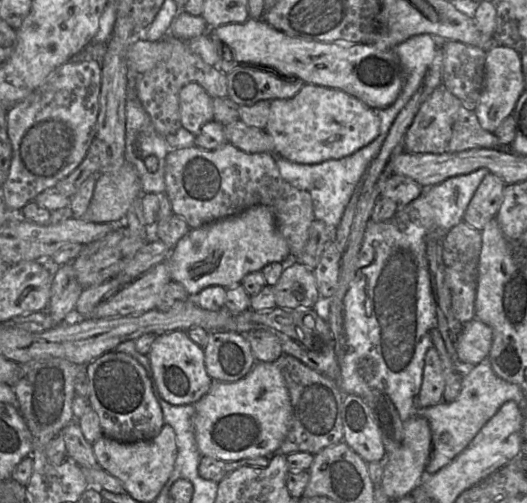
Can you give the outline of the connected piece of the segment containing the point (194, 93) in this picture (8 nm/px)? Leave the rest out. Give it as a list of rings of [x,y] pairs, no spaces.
[[[188,83],[179,93],[179,108],[181,126],[197,136],[201,128],[213,121],[212,97],[197,83]]]

